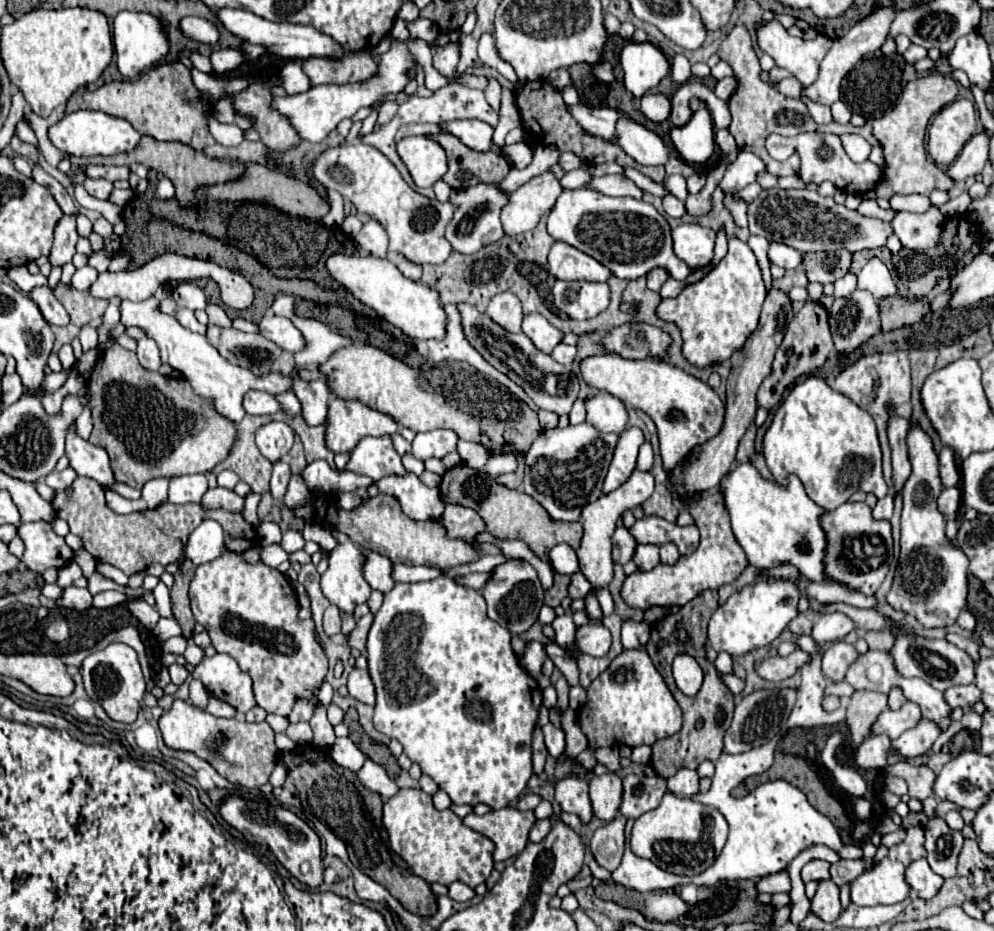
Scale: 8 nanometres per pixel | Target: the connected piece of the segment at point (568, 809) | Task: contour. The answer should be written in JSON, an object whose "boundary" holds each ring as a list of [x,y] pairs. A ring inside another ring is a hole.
{"boundary":[[[575,777],[561,779],[555,785],[555,799],[559,801],[565,813],[575,813],[583,825],[587,825],[593,819],[587,781],[575,779]]]}

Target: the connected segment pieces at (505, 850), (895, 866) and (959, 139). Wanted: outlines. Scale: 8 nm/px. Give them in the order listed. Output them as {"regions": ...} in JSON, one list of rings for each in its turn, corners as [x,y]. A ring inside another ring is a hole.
{"regions":[[[[505,807],[499,811],[489,811],[487,815],[475,815],[469,813],[463,823],[485,837],[489,837],[495,843],[495,861],[507,861],[515,855],[519,855],[525,845],[531,827],[535,825],[533,811],[517,811],[515,807]]],[[[909,827],[907,833],[905,833],[905,839],[893,847],[889,847],[889,853],[871,869],[871,871],[865,871],[861,877],[857,877],[853,883],[851,883],[851,901],[855,905],[893,905],[893,903],[899,903],[903,901],[905,897],[909,897],[909,885],[905,883],[905,867],[919,859],[919,857],[925,857],[925,831],[923,827]]],[[[951,103],[941,109],[929,129],[929,155],[939,165],[949,165],[977,127],[973,103]]]]}

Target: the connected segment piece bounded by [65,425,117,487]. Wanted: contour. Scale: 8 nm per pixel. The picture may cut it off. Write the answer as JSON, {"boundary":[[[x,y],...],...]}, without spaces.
{"boundary":[[[73,425],[69,427],[69,433],[67,433],[65,455],[69,457],[71,467],[79,477],[89,477],[103,487],[111,487],[117,483],[107,451],[103,447],[95,447],[89,441],[79,439],[73,431]]]}

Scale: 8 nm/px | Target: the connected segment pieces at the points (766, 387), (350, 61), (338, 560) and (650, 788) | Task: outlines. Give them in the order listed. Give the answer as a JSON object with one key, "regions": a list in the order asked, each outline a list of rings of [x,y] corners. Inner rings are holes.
{"regions":[[[[815,301],[807,303],[789,323],[789,329],[785,333],[785,339],[781,343],[781,347],[775,353],[775,361],[773,361],[773,371],[771,375],[761,383],[759,393],[757,393],[757,405],[765,407],[765,409],[773,409],[781,397],[783,391],[803,373],[809,373],[817,367],[821,367],[825,363],[825,359],[829,357],[829,353],[833,351],[833,337],[829,331],[829,321],[827,321],[827,309],[823,305],[817,305]]],[[[367,51],[345,59],[305,59],[303,71],[311,85],[323,83],[361,83],[373,77],[373,59]]],[[[333,531],[333,535],[337,537],[337,547],[329,553],[329,569],[321,575],[321,591],[323,595],[339,607],[341,613],[353,615],[355,607],[365,603],[371,595],[371,587],[367,585],[367,581],[361,575],[361,563],[363,563],[363,553],[361,547],[357,547],[347,535]]],[[[627,775],[623,779],[623,803],[621,803],[621,815],[625,817],[641,817],[643,813],[655,809],[661,803],[663,793],[667,791],[665,779],[661,777],[637,777]]]]}

